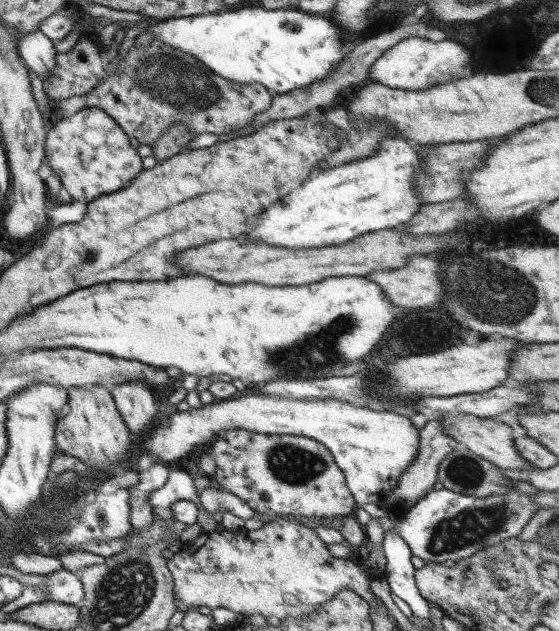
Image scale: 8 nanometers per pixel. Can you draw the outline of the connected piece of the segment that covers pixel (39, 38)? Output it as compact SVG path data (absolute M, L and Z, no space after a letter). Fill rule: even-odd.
M37 31L16 37L17 49L26 66L34 70L41 80L47 80L56 66L57 52L54 41Z

